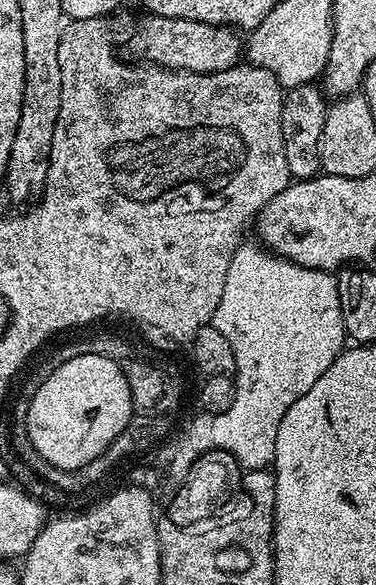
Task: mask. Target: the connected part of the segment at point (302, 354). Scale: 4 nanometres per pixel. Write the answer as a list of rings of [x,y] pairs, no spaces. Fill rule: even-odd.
[[[242,242],[241,246],[237,248],[235,257],[231,257],[231,269],[227,269],[227,282],[223,284],[223,297],[219,297],[219,309],[215,309],[212,321],[212,326],[217,327],[219,333],[223,333],[223,337],[227,337],[227,341],[231,341],[231,353],[235,353],[237,396],[235,401],[231,401],[231,405],[226,411],[201,413],[201,416],[194,421],[193,427],[186,429],[185,436],[176,440],[175,457],[169,463],[168,470],[170,472],[174,471],[178,477],[184,476],[189,468],[193,466],[193,462],[208,451],[231,453],[231,457],[235,457],[242,468],[247,471],[259,471],[268,468],[275,457],[275,441],[279,433],[279,425],[283,421],[283,413],[287,413],[287,409],[291,409],[291,405],[295,405],[295,401],[299,401],[299,397],[303,397],[303,393],[307,393],[307,389],[311,389],[311,385],[315,385],[315,381],[319,381],[319,377],[323,373],[327,373],[327,369],[331,369],[335,357],[339,357],[347,347],[343,313],[339,309],[339,289],[337,288],[336,274],[327,271],[316,271],[303,265],[295,265],[290,259],[282,259],[281,256],[273,254],[264,246],[258,245],[256,242],[254,242],[255,244],[249,242]]]

